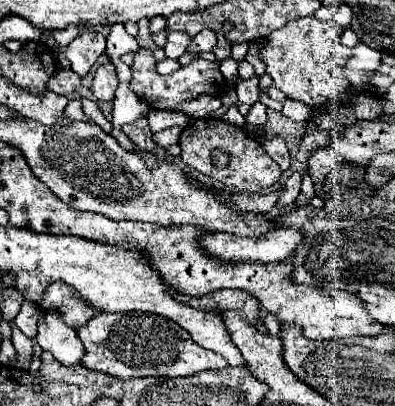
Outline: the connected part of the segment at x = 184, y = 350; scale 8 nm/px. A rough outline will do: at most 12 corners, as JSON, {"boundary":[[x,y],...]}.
{"boundary":[[96,314],[82,366],[176,378],[228,362],[156,314]]}

